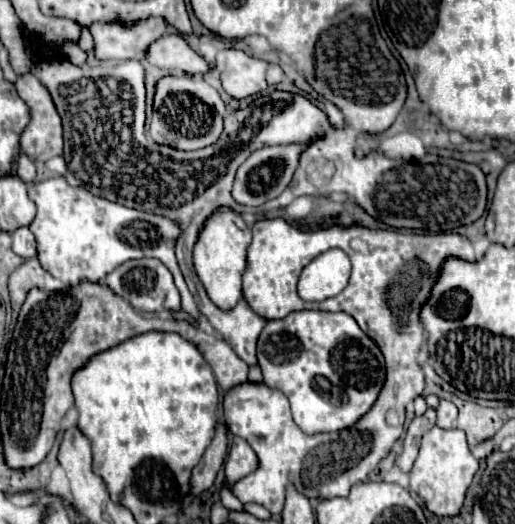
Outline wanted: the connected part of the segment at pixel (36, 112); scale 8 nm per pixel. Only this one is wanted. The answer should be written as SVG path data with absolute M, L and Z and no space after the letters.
M24 73L24 75L20 75L18 81L16 81L16 91L18 91L18 95L28 103L28 107L30 107L30 111L32 111L32 121L30 121L30 125L24 129L22 139L20 139L22 151L24 151L34 163L38 163L38 161L44 163L44 161L48 161L48 159L52 159L52 157L56 157L56 155L62 155L62 121L60 121L60 115L56 113L56 107L54 107L54 103L52 103L52 97L50 97L48 89L46 89L32 73Z

